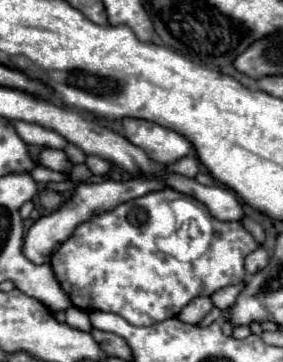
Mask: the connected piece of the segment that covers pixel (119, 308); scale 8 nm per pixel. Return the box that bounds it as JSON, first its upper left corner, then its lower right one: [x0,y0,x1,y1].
[51,187,259,325]

